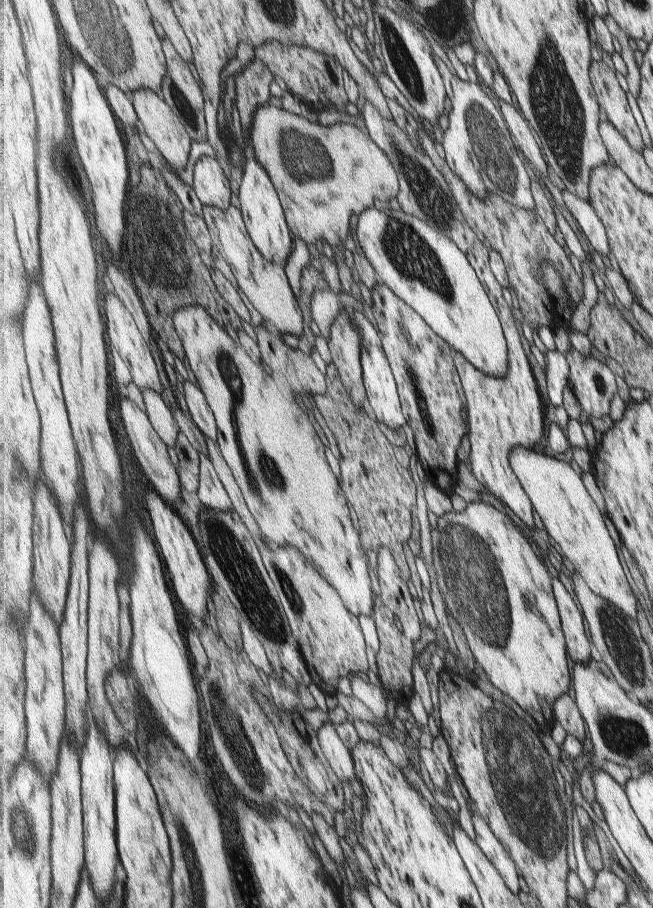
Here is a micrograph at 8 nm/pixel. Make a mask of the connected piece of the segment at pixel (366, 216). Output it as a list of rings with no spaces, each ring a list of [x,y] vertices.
[[[367,209],[359,216],[356,226],[358,242],[368,262],[374,269],[378,282],[385,283],[401,300],[412,306],[455,350],[466,356],[478,369],[494,377],[507,376],[509,352],[503,326],[495,305],[491,302],[482,280],[471,264],[468,256],[459,250],[457,243],[429,224],[400,210]]]

